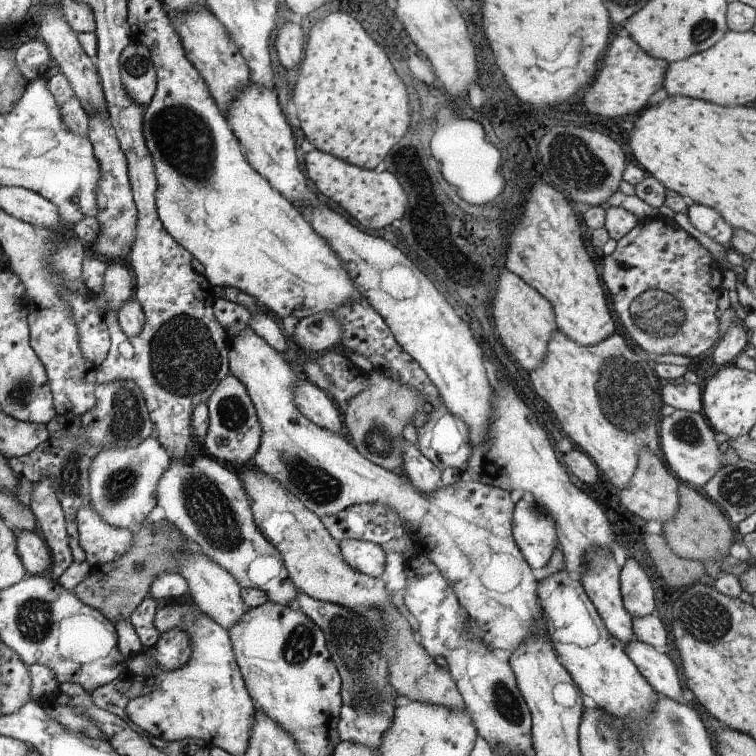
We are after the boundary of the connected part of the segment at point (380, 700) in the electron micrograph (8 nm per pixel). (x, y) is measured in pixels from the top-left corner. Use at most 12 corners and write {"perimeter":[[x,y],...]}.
{"perimeter":[[301,591],[340,670],[341,742],[378,749],[402,694],[374,624]]}

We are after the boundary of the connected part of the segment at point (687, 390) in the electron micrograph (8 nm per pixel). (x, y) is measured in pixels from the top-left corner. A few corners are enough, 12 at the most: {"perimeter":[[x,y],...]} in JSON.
{"perimeter":[[684,380],[662,387],[663,403],[702,413],[702,392]]}

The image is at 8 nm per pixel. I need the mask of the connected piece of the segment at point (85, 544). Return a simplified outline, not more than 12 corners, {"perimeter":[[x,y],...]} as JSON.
{"perimeter":[[92,504],[76,514],[91,568],[130,550],[133,534],[104,522]]}

